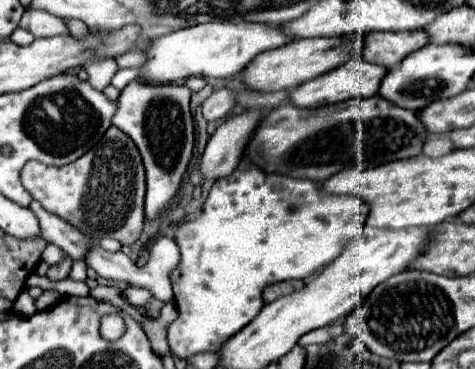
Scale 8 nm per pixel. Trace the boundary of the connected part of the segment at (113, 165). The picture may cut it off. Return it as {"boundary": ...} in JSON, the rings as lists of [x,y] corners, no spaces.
{"boundary":[[[111,126],[101,142],[73,164],[45,166],[35,160],[27,162],[21,170],[21,182],[47,212],[61,216],[87,236],[97,240],[109,236],[129,246],[141,236],[145,220],[145,168],[137,146],[117,126]]]}

